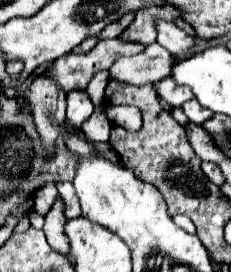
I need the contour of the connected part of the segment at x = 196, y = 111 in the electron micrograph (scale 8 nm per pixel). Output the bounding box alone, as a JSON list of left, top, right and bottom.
[182,100,214,124]

